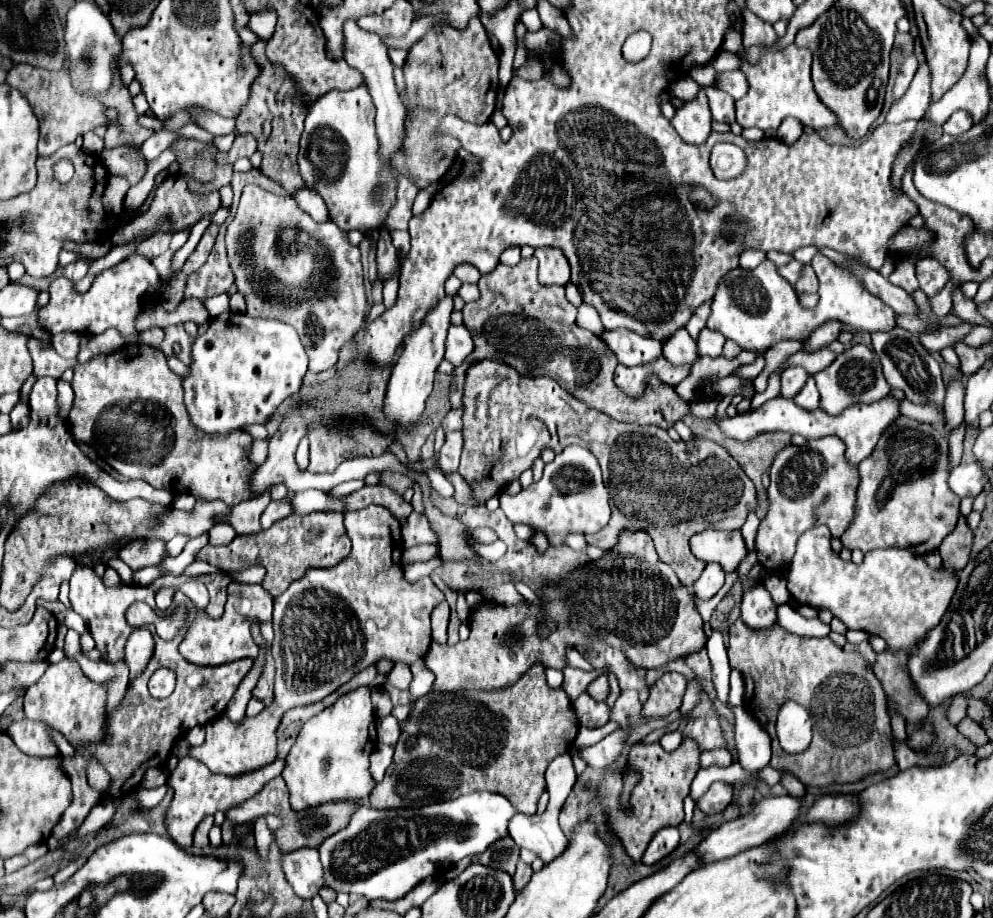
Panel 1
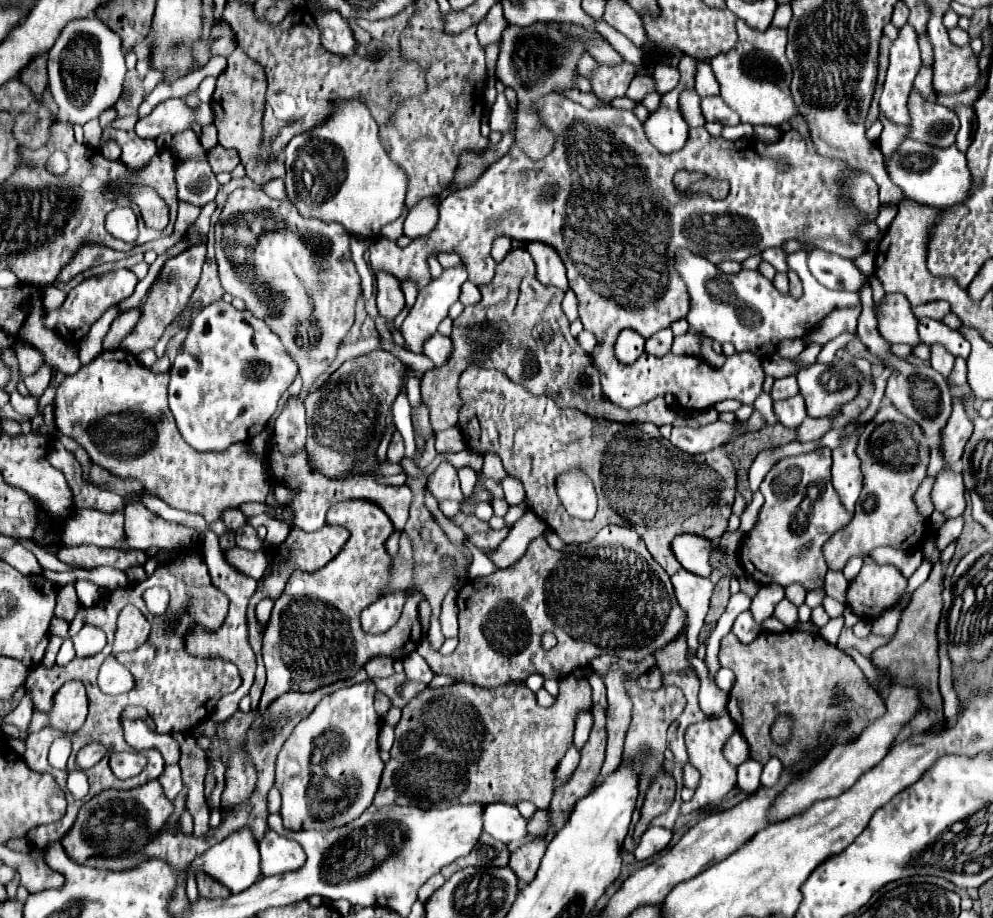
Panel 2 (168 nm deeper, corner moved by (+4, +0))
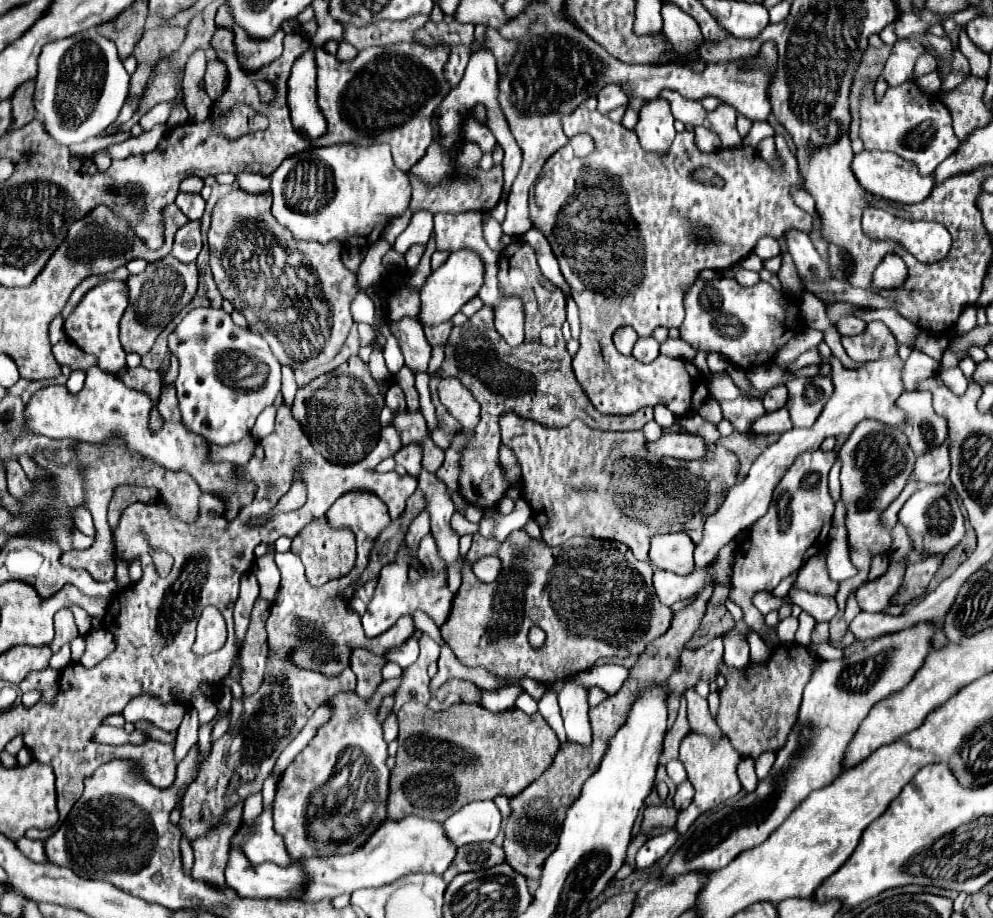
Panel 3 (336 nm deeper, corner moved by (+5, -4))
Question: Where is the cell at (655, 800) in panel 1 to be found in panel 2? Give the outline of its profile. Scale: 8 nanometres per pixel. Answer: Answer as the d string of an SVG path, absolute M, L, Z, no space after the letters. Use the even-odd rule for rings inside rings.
M660 771L658 777L654 779L654 783L652 783L648 795L646 795L644 805L642 805L642 819L636 825L634 839L640 839L642 837L642 833L646 831L646 827L650 825L650 821L654 817L658 817L660 813L666 813L668 811L668 807L670 807L670 803L674 799L674 793L676 793L674 779L668 773Z

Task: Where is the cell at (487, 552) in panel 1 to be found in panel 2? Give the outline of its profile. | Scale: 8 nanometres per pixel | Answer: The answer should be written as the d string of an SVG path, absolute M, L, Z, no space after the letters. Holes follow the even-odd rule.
M404 391L398 393L398 399L392 403L392 419L396 429L400 431L400 435L404 437L406 443L406 457L412 459L414 451L416 451L416 441L414 441L414 431L412 431L412 419L410 419L410 401L406 397Z

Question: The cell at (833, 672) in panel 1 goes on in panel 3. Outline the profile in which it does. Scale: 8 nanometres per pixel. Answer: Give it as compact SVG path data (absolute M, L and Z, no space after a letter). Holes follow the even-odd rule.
M779 643L765 663L749 663L743 671L719 665L719 673L725 675L727 685L719 691L721 705L717 725L727 735L733 747L743 755L757 759L765 751L779 751L795 725L803 687L809 683L819 657L801 643Z

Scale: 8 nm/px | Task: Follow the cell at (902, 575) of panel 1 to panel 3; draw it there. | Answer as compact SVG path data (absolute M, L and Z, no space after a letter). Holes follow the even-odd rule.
M889 561L889 569L881 577L863 583L857 589L855 597L857 597L859 607L863 611L871 611L871 613L883 611L889 605L889 599L895 595L895 591L901 586L905 571L905 563Z

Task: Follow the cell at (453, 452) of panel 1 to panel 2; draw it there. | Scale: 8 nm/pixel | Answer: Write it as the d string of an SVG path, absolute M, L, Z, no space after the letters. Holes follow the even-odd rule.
M442 463L430 477L426 483L426 489L432 493L432 497L440 503L444 499L462 499L462 491L460 491L460 483L458 483L458 475L456 469L450 463Z

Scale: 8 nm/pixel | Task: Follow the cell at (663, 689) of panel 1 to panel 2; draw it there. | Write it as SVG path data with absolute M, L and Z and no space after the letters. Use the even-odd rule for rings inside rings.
M652 667L650 671L642 673L642 675L638 677L638 685L640 685L642 689L660 689L660 685L662 685L662 675L660 675L660 669Z

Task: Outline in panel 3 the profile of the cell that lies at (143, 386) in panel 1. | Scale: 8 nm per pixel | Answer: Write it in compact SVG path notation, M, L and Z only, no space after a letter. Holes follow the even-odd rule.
M97 365L87 371L85 387L73 395L67 391L65 385L51 385L37 391L25 407L27 427L37 435L45 435L49 439L75 439L85 443L103 443L103 439L123 439L129 451L141 453L145 459L169 469L169 471L185 471L189 473L203 493L215 495L225 503L225 517L231 521L235 515L253 501L257 485L239 475L237 467L231 463L215 463L209 457L209 443L185 431L181 423L181 413L177 407L175 387L167 385L161 389L159 401L149 399L145 391L131 391L117 375L101 371ZM157 407L165 419L163 431L151 433L147 427L149 409Z

